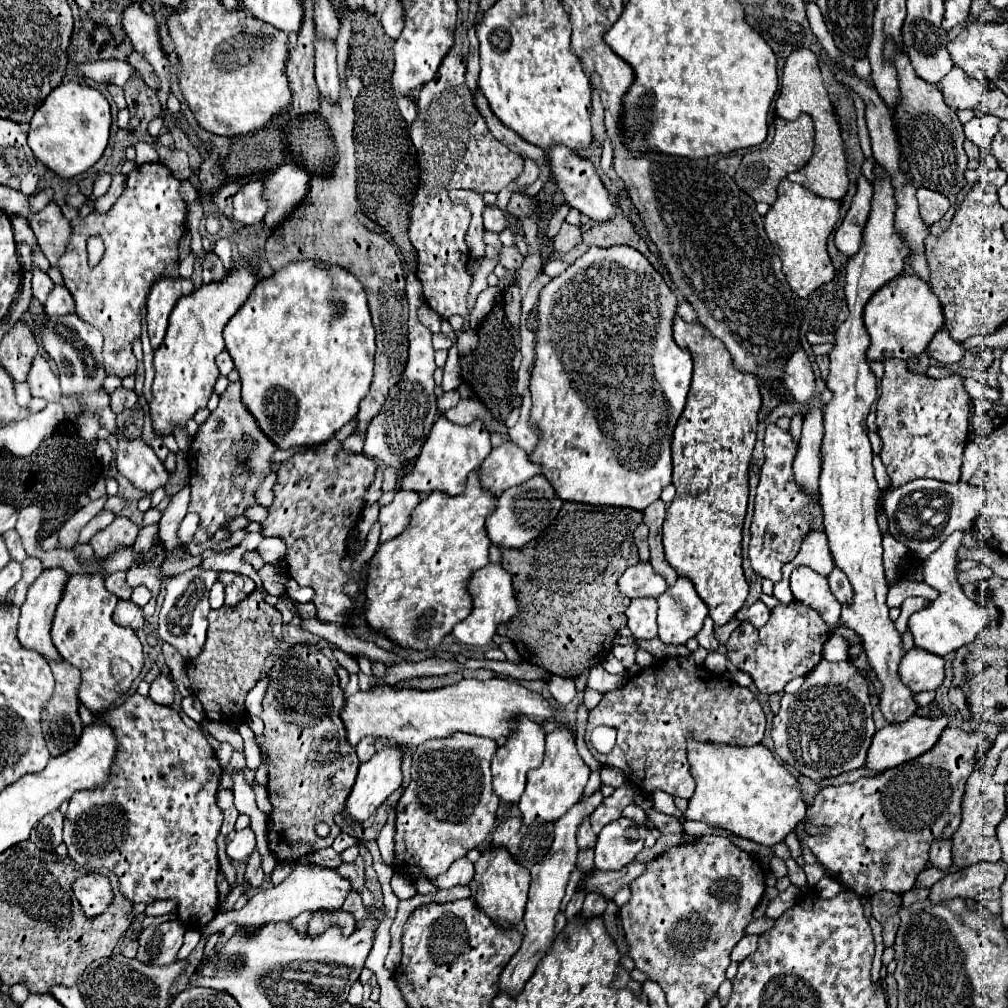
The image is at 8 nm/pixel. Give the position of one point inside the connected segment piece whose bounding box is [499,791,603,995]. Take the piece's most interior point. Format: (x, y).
(549, 877)

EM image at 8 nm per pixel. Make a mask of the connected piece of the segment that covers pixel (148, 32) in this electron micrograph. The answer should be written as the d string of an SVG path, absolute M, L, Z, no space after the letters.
M131 3L125 7L123 17L121 17L121 25L123 31L129 35L133 49L139 51L155 69L155 73L161 79L161 89L157 91L159 101L161 103L162 112L160 117L164 119L166 112L166 103L169 97L169 59L165 57L161 45L159 45L159 37L157 37L157 23L153 19L153 15L147 15L139 3Z

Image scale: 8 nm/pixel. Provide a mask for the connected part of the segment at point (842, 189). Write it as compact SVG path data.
M795 49L783 65L783 75L781 75L781 89L775 101L775 111L783 119L793 119L799 113L807 113L813 119L815 125L815 147L813 147L813 157L809 163L799 169L797 173L787 175L789 181L803 185L817 197L833 199L839 201L849 187L849 177L847 177L847 159L845 159L845 149L839 133L839 125L833 113L833 105L827 97L827 91L823 87L821 71L817 65L817 57L813 51L807 49Z

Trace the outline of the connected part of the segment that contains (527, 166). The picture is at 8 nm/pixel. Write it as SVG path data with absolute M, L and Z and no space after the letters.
M525 157L525 159L523 159L522 174L512 183L507 185L499 195L497 195L499 209L503 209L503 211L505 211L505 207L507 207L509 199L511 199L511 195L513 195L513 193L520 192L525 187L535 183L535 181L537 181L537 177L539 177L539 167L537 167L537 163L533 163L533 161L529 161L529 159Z

